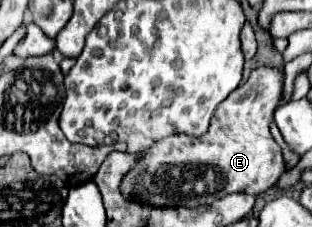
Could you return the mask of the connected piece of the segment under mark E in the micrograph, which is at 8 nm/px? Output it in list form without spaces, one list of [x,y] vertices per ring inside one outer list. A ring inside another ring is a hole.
[[[260,66],[252,70],[250,78],[218,106],[218,112],[210,122],[208,140],[206,136],[200,136],[198,140],[190,140],[188,136],[168,136],[166,140],[154,142],[150,148],[142,152],[138,162],[122,178],[122,196],[126,200],[136,200],[140,204],[148,204],[154,208],[198,208],[212,204],[214,200],[220,200],[232,192],[244,192],[252,196],[266,192],[284,172],[280,146],[270,134],[274,110],[282,94],[282,84],[284,72],[274,66]]]

